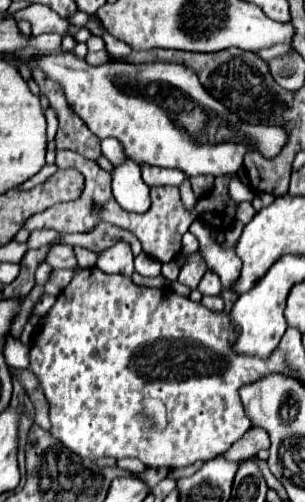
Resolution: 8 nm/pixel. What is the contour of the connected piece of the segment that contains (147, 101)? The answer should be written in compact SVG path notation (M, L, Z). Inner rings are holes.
M74 53L24 61L24 65L30 67L34 67L34 63L62 85L76 115L96 137L118 139L124 155L138 165L178 169L186 177L218 177L238 173L250 149L258 151L264 159L274 159L288 143L284 127L240 121L238 115L226 111L226 107L200 85L194 71L176 63L156 61L134 65L108 61L94 67Z

